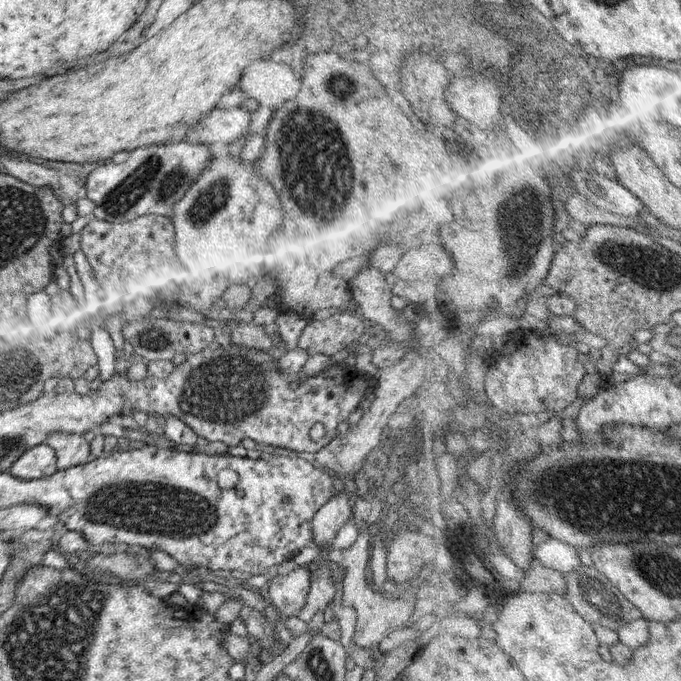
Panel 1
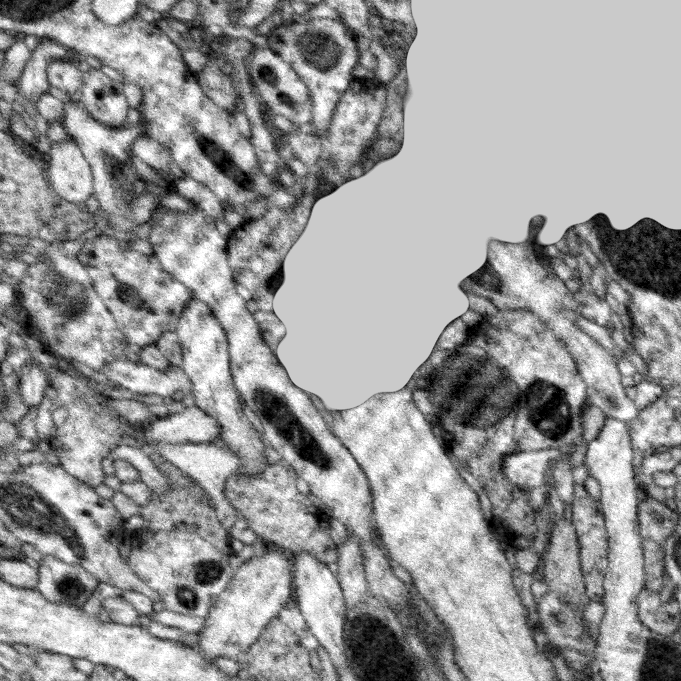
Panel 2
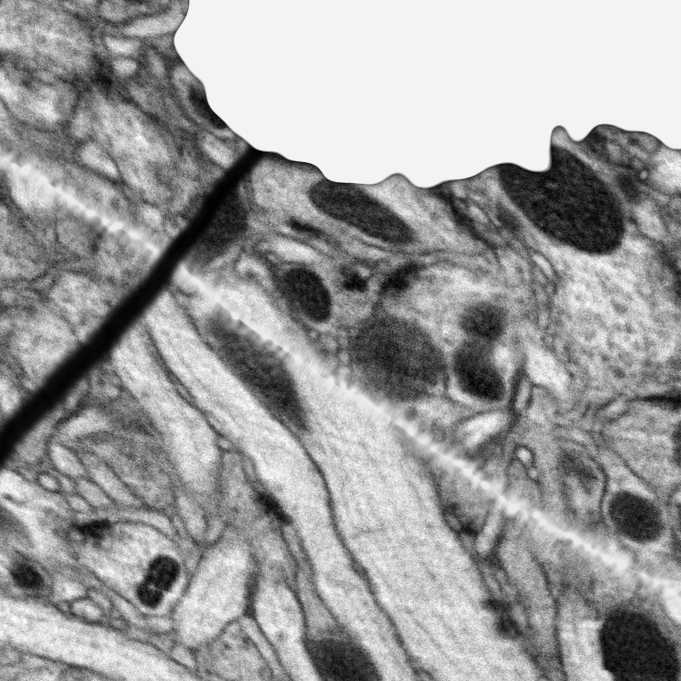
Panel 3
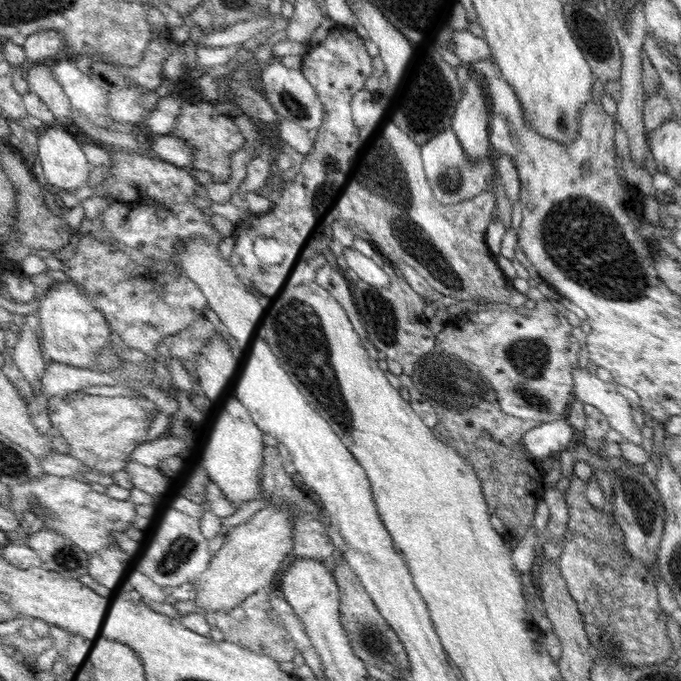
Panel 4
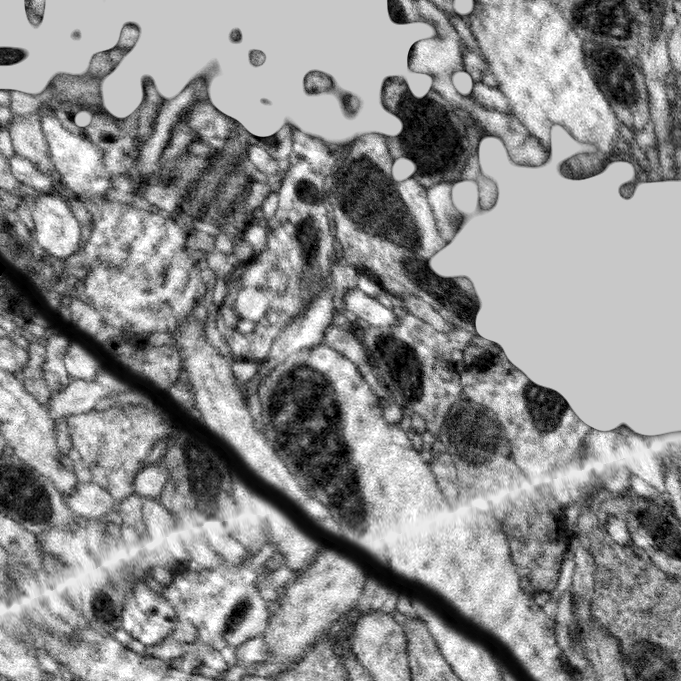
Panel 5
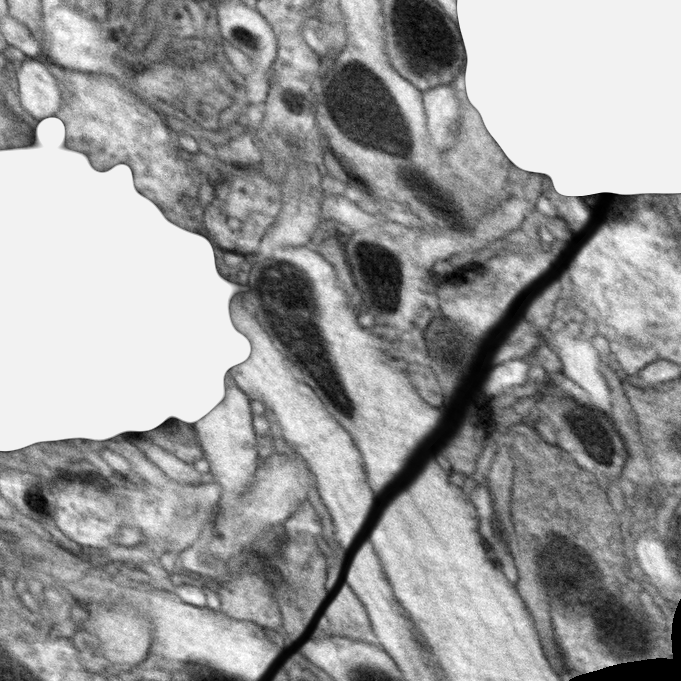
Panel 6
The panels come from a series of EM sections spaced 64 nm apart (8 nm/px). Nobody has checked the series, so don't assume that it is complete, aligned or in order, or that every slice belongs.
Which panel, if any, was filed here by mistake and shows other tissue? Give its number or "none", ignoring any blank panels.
1

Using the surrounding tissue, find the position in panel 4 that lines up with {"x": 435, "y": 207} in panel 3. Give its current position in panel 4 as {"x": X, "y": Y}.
{"x": 486, "y": 265}

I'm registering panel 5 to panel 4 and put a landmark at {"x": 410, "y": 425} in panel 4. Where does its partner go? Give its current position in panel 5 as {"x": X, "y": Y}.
{"x": 431, "y": 497}

